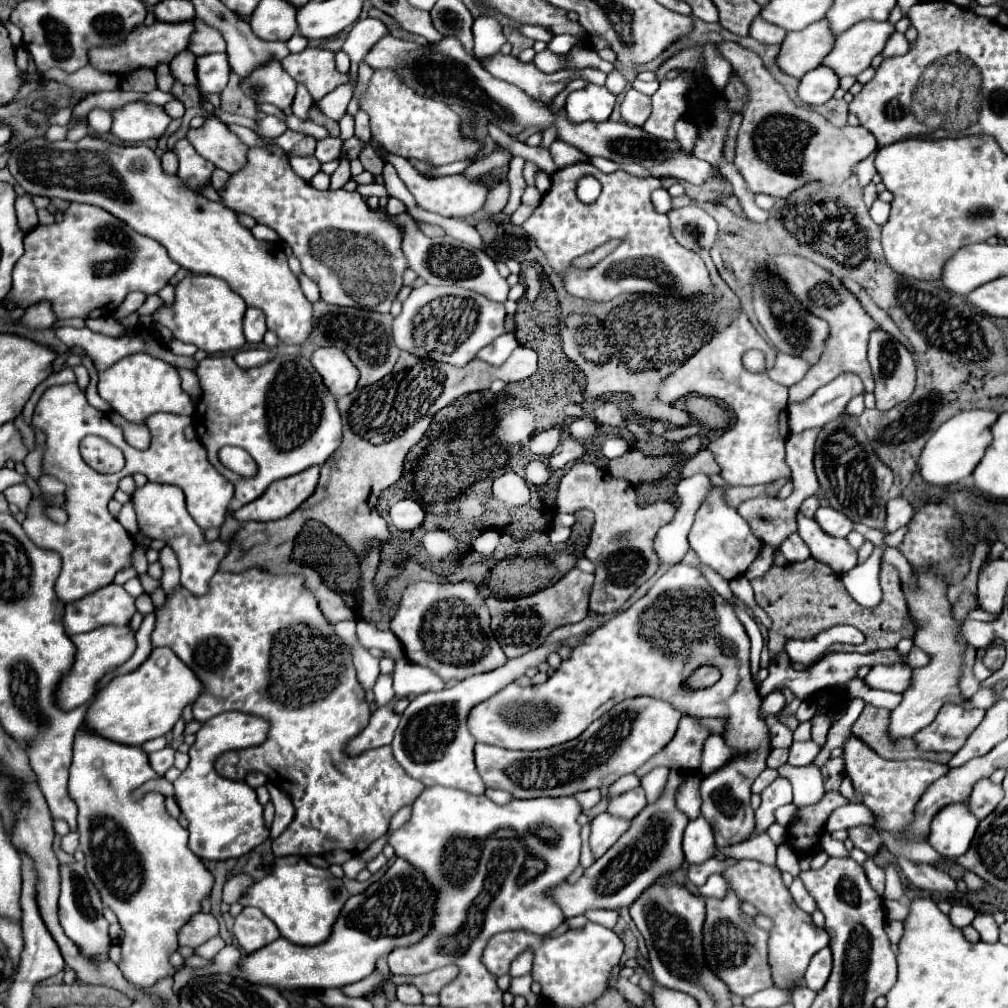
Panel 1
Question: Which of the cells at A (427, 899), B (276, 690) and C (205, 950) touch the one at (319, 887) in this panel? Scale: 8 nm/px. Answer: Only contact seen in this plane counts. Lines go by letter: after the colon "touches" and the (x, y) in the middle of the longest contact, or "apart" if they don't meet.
A: touches (325, 939)
B: touches (289, 854)
C: apart

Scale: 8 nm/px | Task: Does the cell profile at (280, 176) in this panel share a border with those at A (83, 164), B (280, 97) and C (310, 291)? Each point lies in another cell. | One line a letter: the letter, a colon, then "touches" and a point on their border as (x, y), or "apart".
A: touches (229, 207)
B: apart
C: touches (314, 281)

